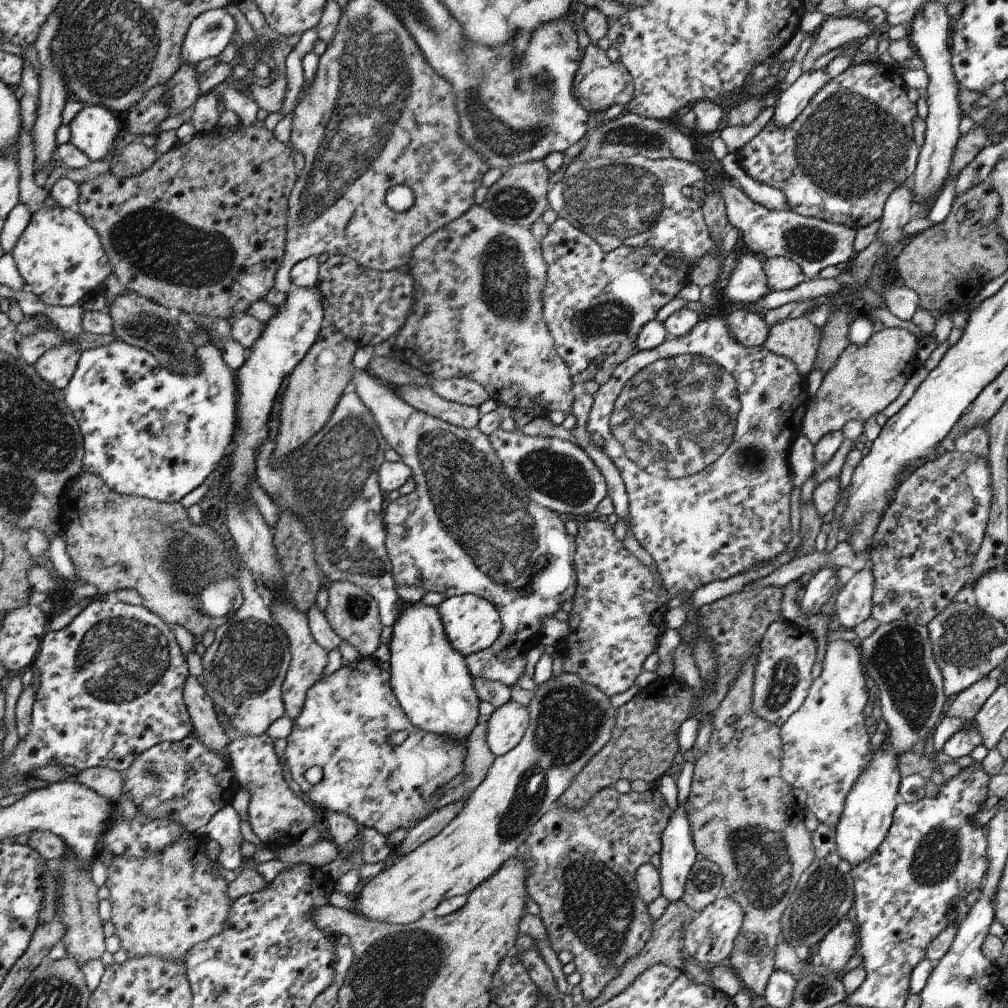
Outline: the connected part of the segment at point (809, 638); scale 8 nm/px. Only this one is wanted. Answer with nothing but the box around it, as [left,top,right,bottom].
[752,620,818,727]

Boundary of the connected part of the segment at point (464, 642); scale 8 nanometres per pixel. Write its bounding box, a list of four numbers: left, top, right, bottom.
[436,593,502,656]

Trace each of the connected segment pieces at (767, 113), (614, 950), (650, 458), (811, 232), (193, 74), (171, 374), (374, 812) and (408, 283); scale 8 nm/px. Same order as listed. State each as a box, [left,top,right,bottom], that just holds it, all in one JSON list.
[[720,106,774,153],[522,785,671,1002],[586,313,810,597],[711,178,857,280],[166,62,200,116],[65,340,236,503],[282,655,467,837],[318,255,414,346]]

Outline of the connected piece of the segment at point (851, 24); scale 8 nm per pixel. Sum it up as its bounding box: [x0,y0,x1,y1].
[803,14,871,72]

